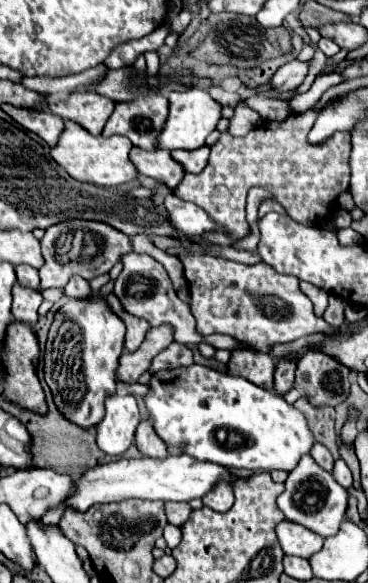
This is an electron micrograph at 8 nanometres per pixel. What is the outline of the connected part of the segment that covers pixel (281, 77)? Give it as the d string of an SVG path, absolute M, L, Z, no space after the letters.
M295 59L295 61L289 61L283 67L279 67L279 71L271 79L273 89L277 89L277 91L279 89L281 91L289 91L293 87L299 87L305 81L307 73L309 73L309 65L311 65L309 61Z

